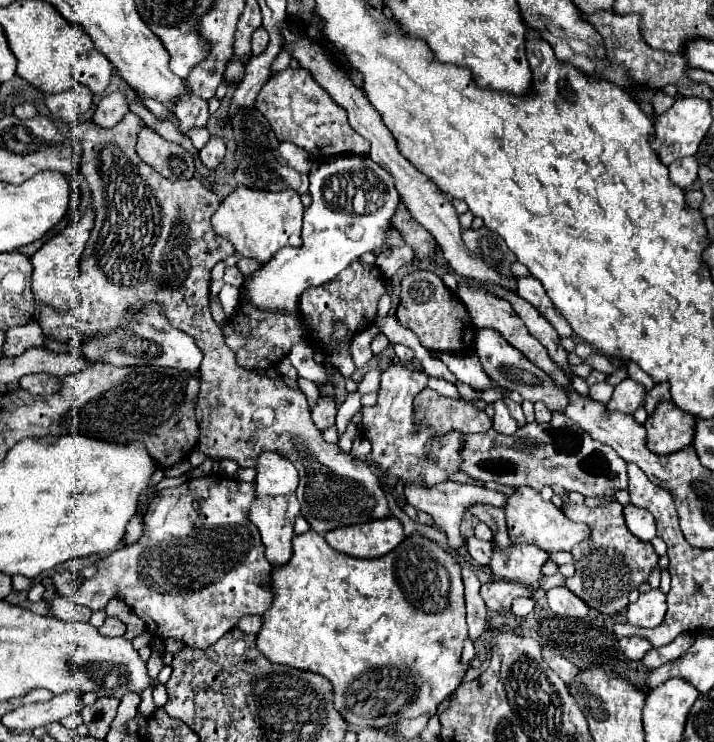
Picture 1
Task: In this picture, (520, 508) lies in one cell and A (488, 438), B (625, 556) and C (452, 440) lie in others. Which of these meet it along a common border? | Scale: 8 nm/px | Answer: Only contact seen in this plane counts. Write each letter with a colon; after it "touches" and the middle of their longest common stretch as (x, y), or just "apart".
A: touches (529, 487)
B: touches (578, 522)
C: apart

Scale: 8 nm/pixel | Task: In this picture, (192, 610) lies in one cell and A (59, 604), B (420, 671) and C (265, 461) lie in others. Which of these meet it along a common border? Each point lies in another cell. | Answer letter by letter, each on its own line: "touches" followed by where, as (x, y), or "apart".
A: touches (80, 605)
B: touches (272, 590)
C: touches (257, 527)

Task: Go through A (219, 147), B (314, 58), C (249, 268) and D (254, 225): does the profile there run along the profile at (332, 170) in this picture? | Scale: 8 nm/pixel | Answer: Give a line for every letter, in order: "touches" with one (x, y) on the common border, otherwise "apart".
A: apart
B: touches (390, 176)
C: touches (253, 274)
D: touches (291, 246)

